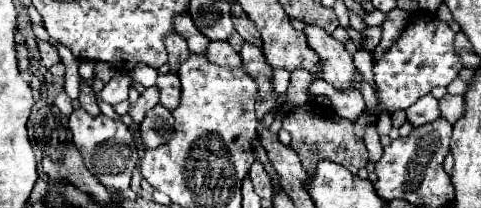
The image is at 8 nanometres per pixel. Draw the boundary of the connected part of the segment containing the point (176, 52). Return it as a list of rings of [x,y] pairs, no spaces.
[[[171,31],[171,33],[165,37],[165,49],[167,49],[167,53],[169,53],[171,73],[177,73],[179,63],[183,63],[183,61],[189,57],[187,43],[183,41],[183,37],[179,37],[175,31]]]

